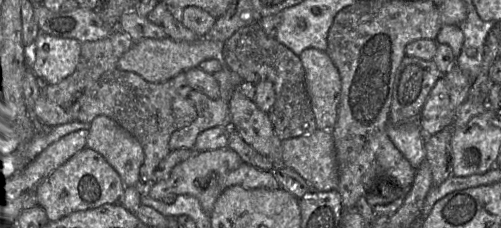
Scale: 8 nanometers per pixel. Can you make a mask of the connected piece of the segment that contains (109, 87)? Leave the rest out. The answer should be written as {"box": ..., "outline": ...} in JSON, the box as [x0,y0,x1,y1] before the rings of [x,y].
{"box":[76,68,197,184],"outline":[[[118,68],[104,73],[87,87],[78,97],[77,103],[76,121],[90,124],[97,116],[107,116],[140,142],[144,150],[144,161],[139,172],[142,184],[154,182],[156,167],[171,152],[169,140],[173,132],[190,125],[197,118],[193,102],[177,92],[172,79],[151,83],[135,72]]]}

